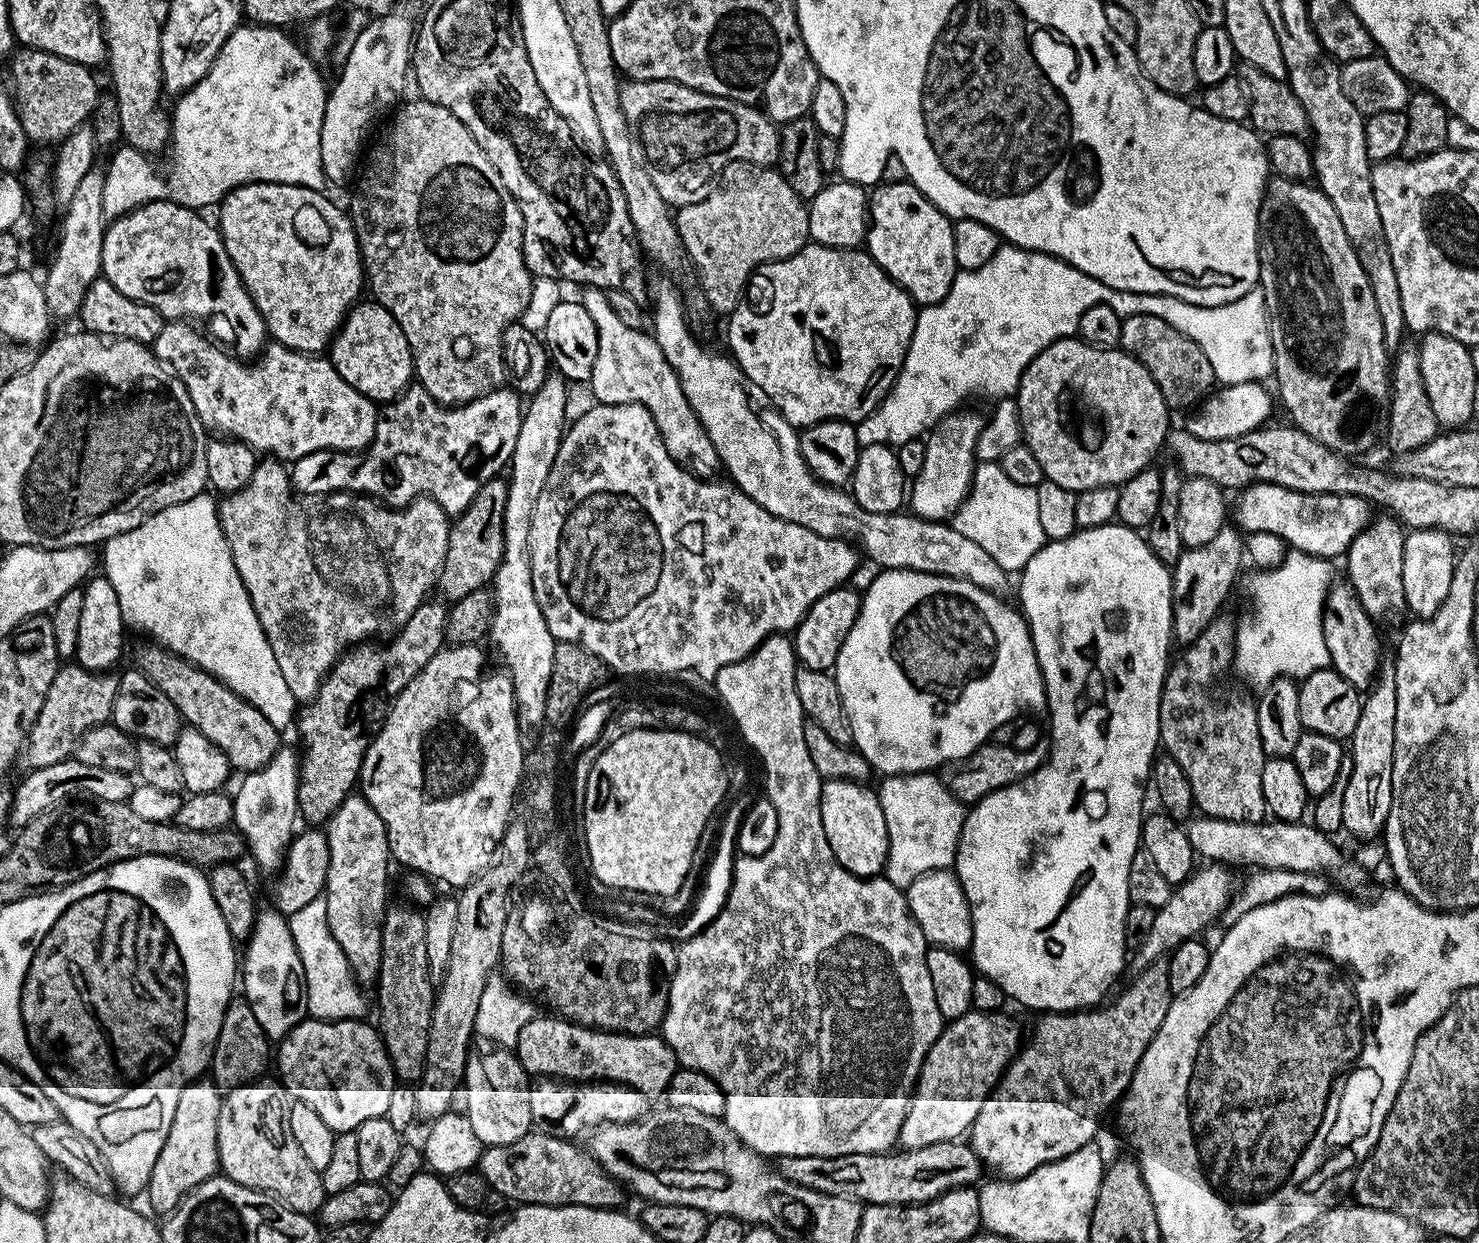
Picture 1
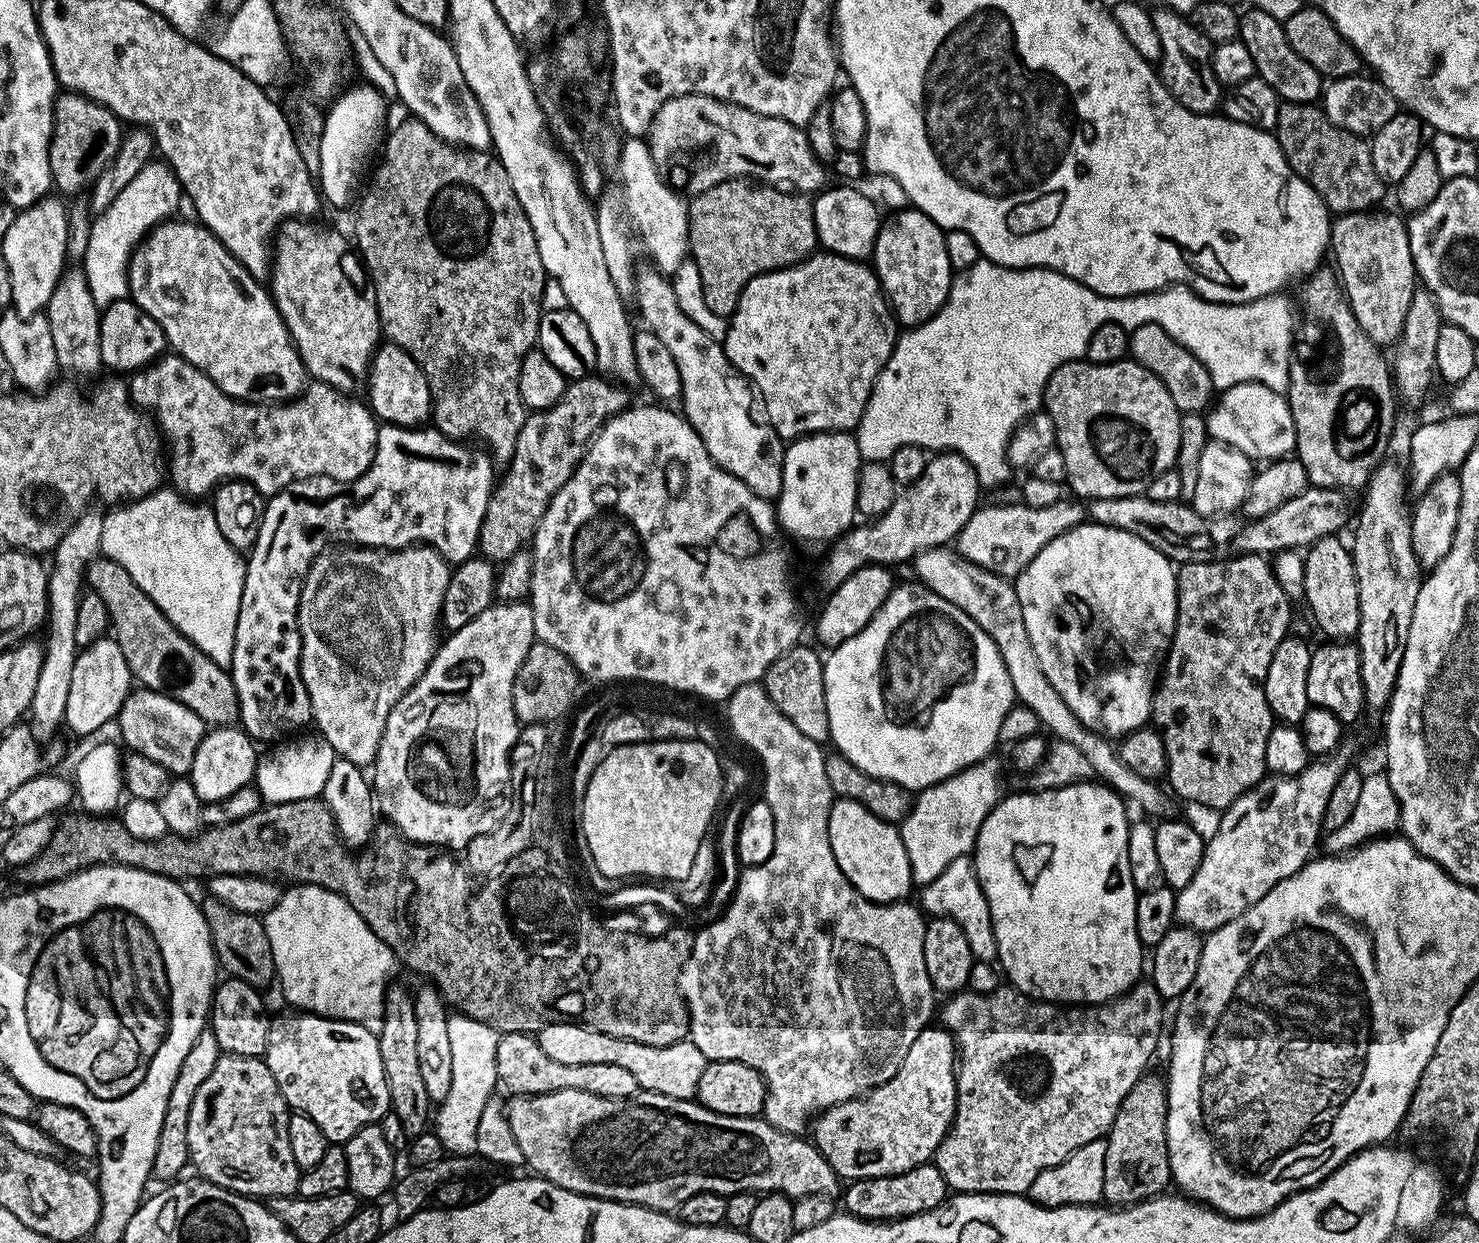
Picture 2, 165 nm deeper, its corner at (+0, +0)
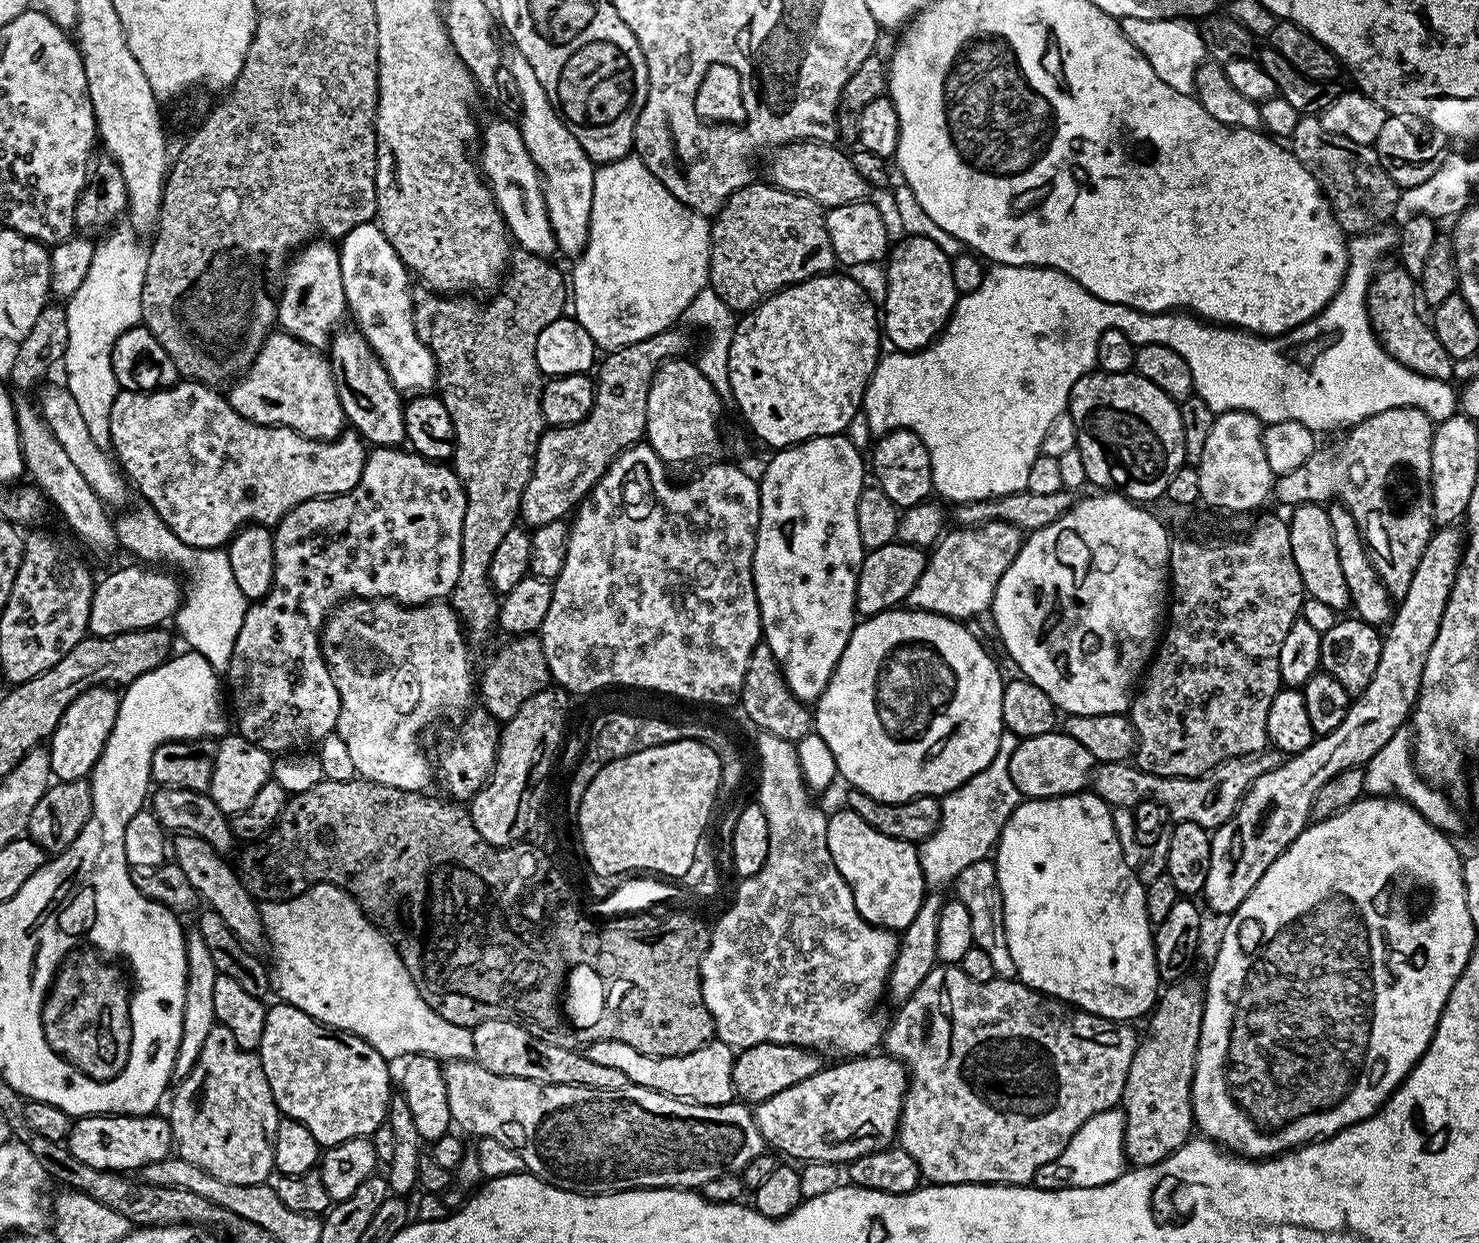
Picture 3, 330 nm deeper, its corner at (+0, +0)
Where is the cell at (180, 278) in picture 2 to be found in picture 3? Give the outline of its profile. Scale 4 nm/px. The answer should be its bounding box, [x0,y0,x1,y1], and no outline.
[226,330,346,440]

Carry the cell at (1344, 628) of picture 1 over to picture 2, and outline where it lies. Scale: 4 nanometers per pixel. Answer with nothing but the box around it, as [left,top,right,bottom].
[1304,536,1360,642]

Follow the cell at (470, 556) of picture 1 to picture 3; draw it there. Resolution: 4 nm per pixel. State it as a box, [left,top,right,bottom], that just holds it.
[520,326,688,529]

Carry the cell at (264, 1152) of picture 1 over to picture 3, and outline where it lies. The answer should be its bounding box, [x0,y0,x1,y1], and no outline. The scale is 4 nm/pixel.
[170,1023,282,1184]

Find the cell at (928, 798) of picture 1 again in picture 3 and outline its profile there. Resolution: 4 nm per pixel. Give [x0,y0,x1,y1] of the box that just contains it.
[918,731,1022,890]

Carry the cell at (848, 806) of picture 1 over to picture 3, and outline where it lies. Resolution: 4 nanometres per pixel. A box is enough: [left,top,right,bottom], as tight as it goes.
[826,810,926,933]

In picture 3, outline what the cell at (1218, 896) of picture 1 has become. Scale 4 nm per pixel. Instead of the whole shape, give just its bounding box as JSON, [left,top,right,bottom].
[1202,526,1462,914]

